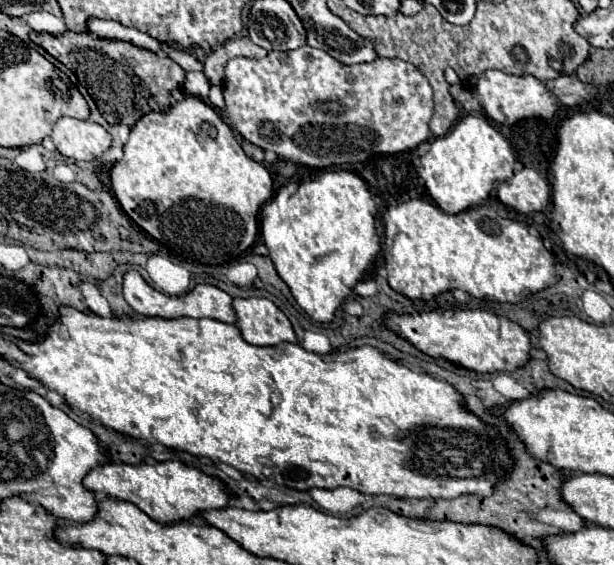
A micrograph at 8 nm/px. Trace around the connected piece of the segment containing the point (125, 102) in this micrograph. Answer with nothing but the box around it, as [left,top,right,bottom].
[30,30,186,128]

